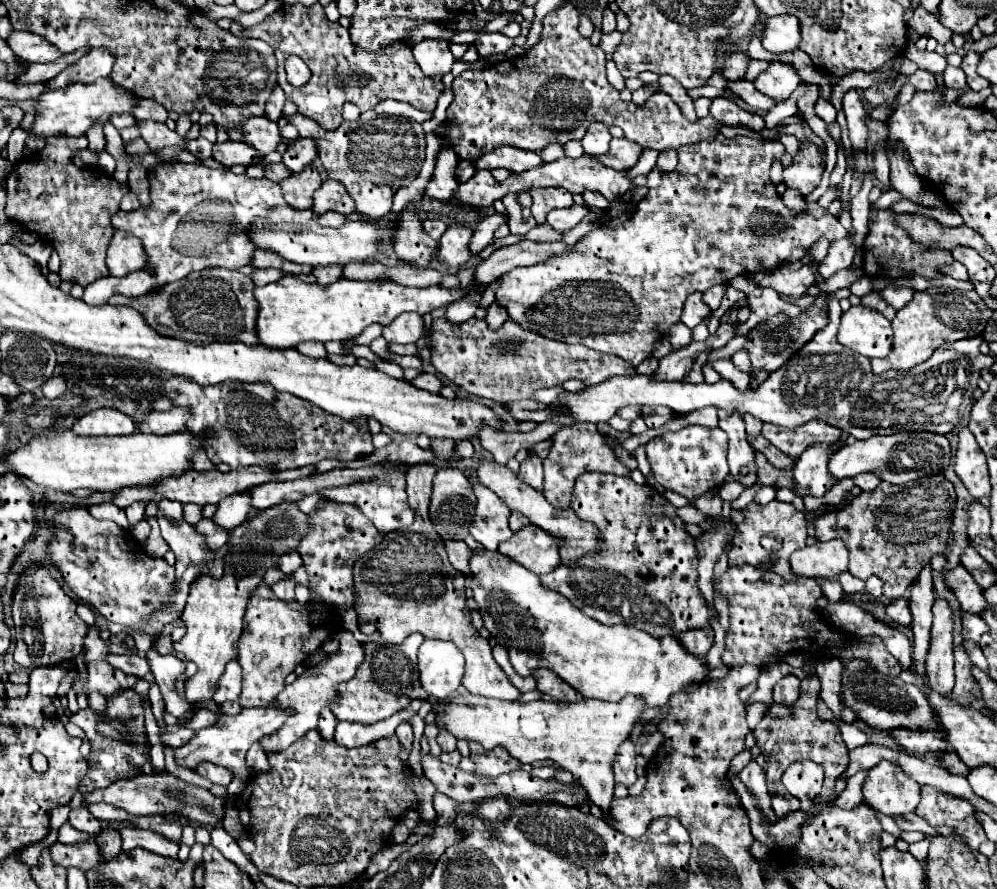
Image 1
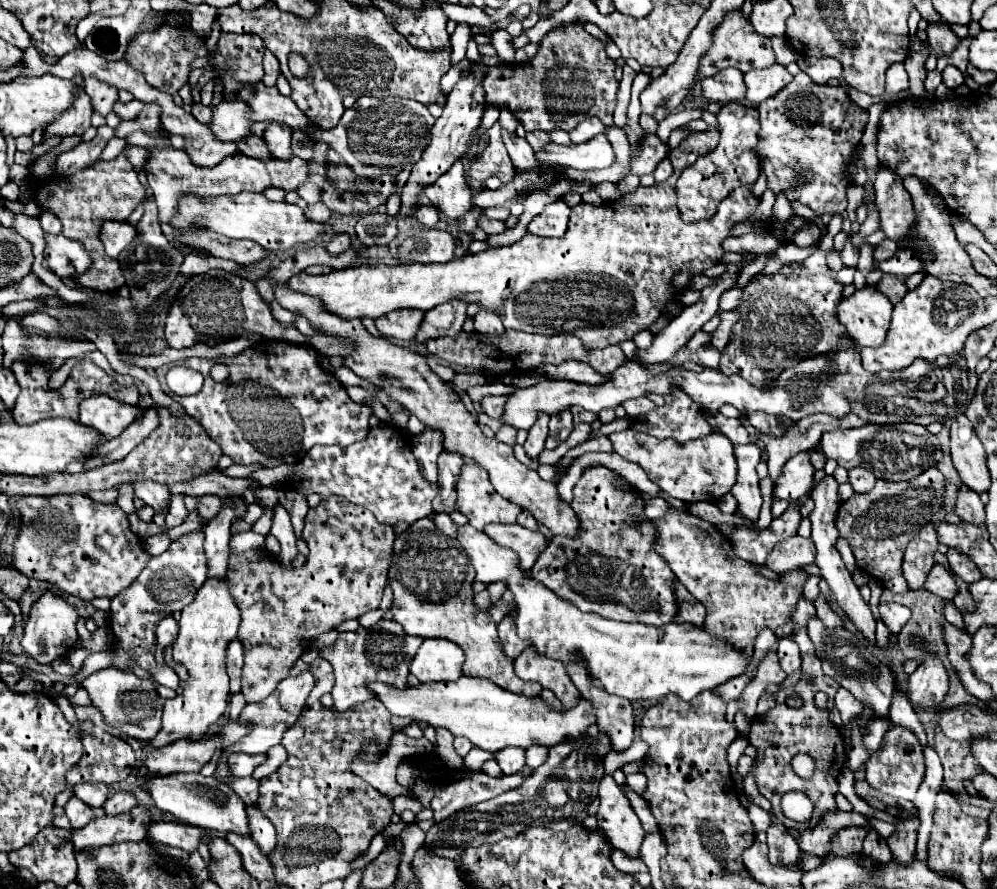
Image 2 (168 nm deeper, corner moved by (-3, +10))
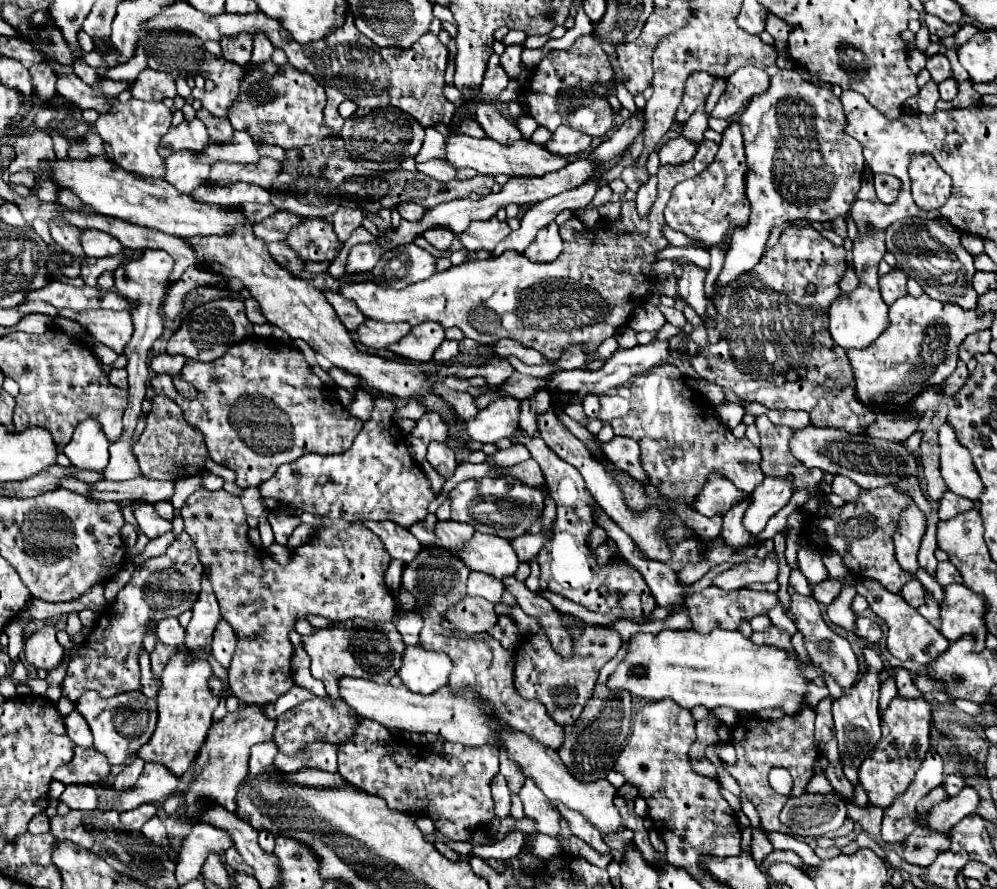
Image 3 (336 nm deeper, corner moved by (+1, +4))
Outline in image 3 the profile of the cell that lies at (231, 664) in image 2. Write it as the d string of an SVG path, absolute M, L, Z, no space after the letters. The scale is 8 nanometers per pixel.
M219 621L215 633L213 633L213 643L211 643L211 655L221 663L221 667L227 671L231 665L235 653L235 633L227 621Z

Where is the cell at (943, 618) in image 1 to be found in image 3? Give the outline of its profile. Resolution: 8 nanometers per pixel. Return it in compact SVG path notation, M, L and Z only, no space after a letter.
M897 695L887 711L881 715L881 739L873 755L865 757L859 767L859 781L867 791L869 803L887 809L899 795L911 785L919 765L923 763L929 751L929 727L931 727L931 703L921 697L903 697Z

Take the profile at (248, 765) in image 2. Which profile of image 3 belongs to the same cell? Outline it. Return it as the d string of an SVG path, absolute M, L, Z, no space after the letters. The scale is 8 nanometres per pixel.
M269 741L267 745L253 745L251 747L251 761L249 761L249 777L257 777L267 773L267 769L273 765L273 759L277 755L275 743Z

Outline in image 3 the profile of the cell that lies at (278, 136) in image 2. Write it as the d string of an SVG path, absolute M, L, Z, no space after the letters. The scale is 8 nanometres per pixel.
M235 133L227 145L209 145L207 151L201 153L203 161L215 163L215 161L245 161L245 163L257 163L261 161L259 147L263 141L257 141L249 137L249 133Z

